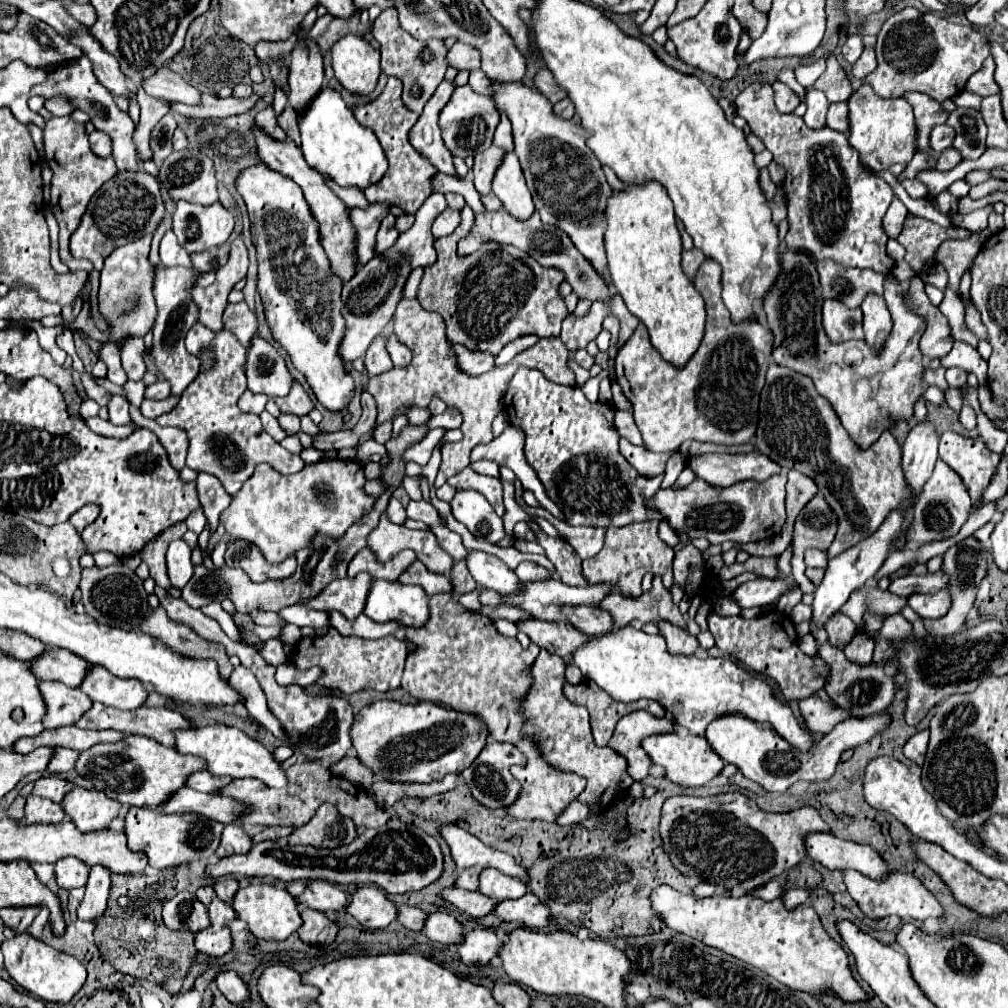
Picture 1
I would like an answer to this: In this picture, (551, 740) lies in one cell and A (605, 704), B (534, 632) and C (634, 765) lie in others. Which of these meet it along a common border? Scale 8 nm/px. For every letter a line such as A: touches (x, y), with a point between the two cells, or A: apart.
A: touches (588, 714)
B: touches (555, 655)
C: touches (624, 758)

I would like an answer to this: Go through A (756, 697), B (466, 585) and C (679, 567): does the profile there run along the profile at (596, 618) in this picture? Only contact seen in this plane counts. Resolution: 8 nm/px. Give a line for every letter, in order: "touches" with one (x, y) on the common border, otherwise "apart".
A: touches (603, 634)
B: apart
C: apart

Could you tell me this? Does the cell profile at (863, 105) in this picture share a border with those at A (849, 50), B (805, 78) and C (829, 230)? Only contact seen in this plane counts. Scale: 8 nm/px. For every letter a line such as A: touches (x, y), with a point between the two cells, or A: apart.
A: apart
B: apart
C: touches (859, 156)

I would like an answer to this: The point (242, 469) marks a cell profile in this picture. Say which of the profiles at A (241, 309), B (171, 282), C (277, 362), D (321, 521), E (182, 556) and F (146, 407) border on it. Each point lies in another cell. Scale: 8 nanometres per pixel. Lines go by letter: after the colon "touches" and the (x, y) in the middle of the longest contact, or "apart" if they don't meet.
A: touches (236, 338)
B: touches (184, 341)
C: touches (245, 371)
D: touches (270, 466)
E: apart
F: touches (171, 410)

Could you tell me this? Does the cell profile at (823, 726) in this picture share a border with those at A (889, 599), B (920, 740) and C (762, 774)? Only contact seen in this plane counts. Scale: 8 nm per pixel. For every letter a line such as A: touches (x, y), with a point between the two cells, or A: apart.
A: apart
B: apart
C: touches (835, 726)

